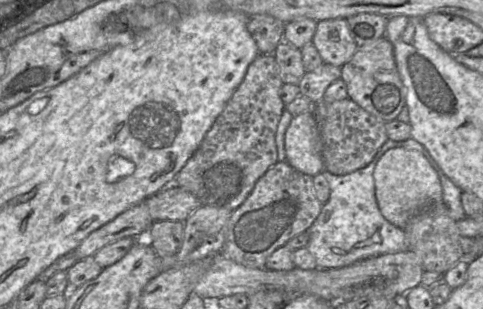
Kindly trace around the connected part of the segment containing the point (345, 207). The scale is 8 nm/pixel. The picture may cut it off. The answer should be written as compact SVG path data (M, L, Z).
M413 138L404 141L388 139L378 150L373 160L364 168L345 175L335 175L327 170L322 174L329 188L329 200L322 205L321 212L305 232L309 235L306 248L314 256L320 269L336 269L367 258L408 250L407 232L391 224L381 214L375 196L374 169L382 155L391 148L403 147L421 152L437 172L443 191L443 202L455 221L466 217L461 202L462 190L442 171L428 150Z

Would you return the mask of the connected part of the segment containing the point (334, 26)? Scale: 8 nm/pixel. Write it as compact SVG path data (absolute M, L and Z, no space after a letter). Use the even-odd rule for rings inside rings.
M328 19L317 22L312 43L326 64L341 67L357 50L346 19Z

